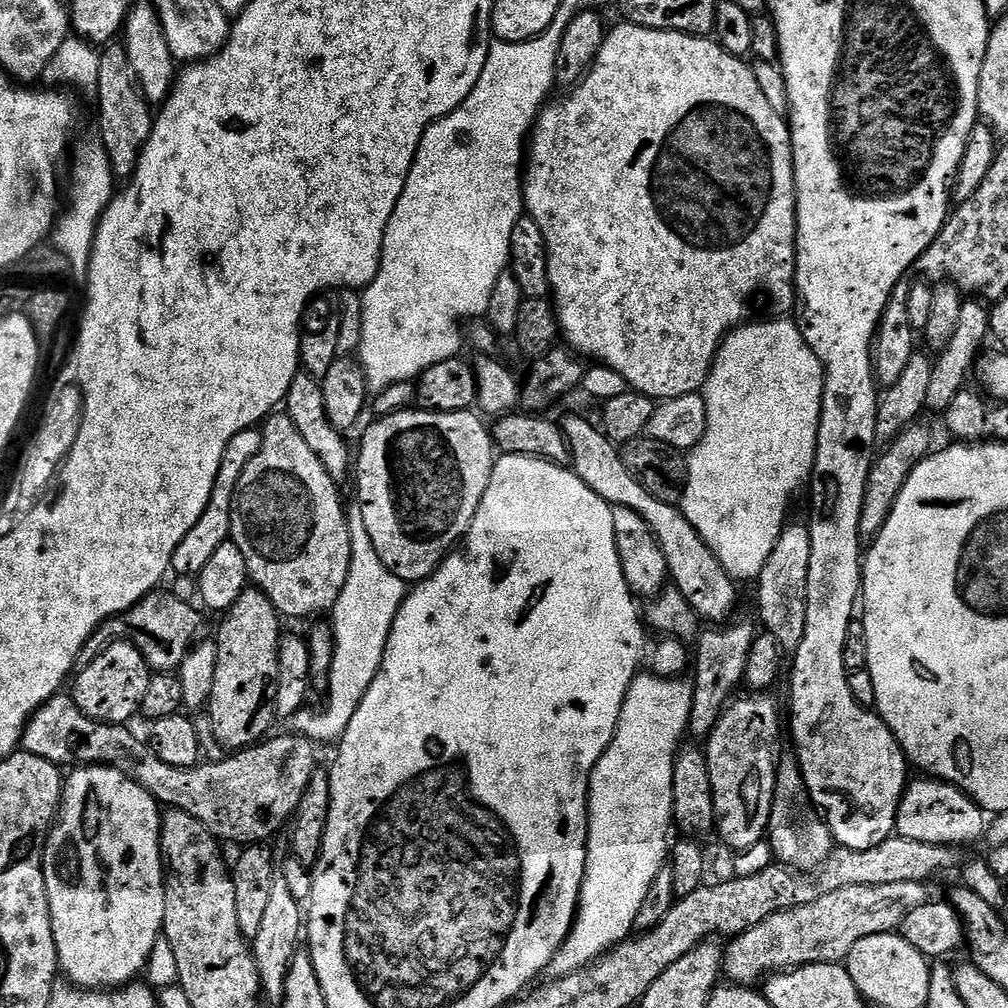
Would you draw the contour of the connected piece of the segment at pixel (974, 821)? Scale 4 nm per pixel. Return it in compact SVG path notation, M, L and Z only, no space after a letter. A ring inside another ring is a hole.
M935 778L913 779L904 790L898 806L895 835L927 844L972 844L986 832L986 813L971 796L954 784Z

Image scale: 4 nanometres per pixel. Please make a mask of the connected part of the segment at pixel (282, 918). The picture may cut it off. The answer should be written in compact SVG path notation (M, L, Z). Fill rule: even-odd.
M283 878L274 882L274 890L270 890L270 902L266 906L262 926L258 934L251 937L252 957L256 959L256 973L260 976L263 999L268 999L274 1006L279 1005L284 994L291 962L302 944L302 904L293 896Z

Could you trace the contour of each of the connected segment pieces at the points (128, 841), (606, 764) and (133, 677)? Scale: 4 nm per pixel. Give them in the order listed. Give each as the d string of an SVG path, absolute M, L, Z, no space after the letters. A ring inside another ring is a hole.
M76 766L71 769L72 773L67 773L64 781L64 794L60 797L60 810L56 818L55 824L52 826L52 831L48 833L48 843L44 846L44 877L46 878L46 898L48 899L48 905L50 906L50 922L52 923L52 934L54 936L54 942L56 943L56 958L58 961L58 968L61 973L64 972L69 981L75 987L81 990L119 990L126 984L133 983L137 979L136 975L140 971L144 972L149 967L152 959L152 951L156 948L156 936L158 937L164 931L164 911L166 910L166 898L164 897L164 886L166 883L166 864L162 859L162 853L160 851L160 822L162 819L162 808L154 797L151 796L146 789L144 789L137 780L133 780L129 777L127 772L121 772L119 768L107 767L107 766Z
M637 675L636 679L628 687L626 698L622 702L622 710L618 718L618 726L610 742L608 749L602 754L602 758L598 758L595 770L592 771L590 781L590 795L588 797L588 853L586 854L586 866L584 867L584 884L580 887L580 906L576 913L576 918L572 922L572 929L568 932L568 938L564 945L556 952L556 957L550 965L550 972L553 977L569 976L571 972L578 971L579 968L585 968L588 964L593 964L598 957L616 947L622 941L629 939L633 935L634 925L638 918L638 909L642 906L643 899L650 888L650 882L654 880L657 873L665 865L666 857L670 852L670 839L668 840L668 827L673 827L672 818L672 786L674 776L674 762L676 761L676 753L682 747L680 739L685 738L688 729L688 719L691 716L691 699L683 692L682 689L668 678L661 678L659 675L644 676Z
M116 641L96 656L90 666L81 669L73 679L70 695L83 714L98 723L123 724L140 712L142 699L152 677L143 654L129 641Z

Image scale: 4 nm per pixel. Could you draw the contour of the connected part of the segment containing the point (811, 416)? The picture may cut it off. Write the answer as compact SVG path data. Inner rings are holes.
M768 318L763 322L765 324L748 322L729 332L724 337L720 348L716 351L716 363L713 364L712 373L708 375L708 380L704 383L702 389L708 428L699 444L691 449L686 460L686 479L684 482L684 499L682 501L684 516L690 522L690 526L694 526L696 533L707 542L708 549L716 555L718 562L736 582L741 582L740 580L755 581L759 577L774 550L774 546L778 542L780 532L786 526L784 515L788 512L788 503L791 502L792 495L804 483L805 487L813 479L816 467L816 443L818 442L820 411L824 401L824 366L814 354L814 350L810 350L806 338L802 338L800 327L791 319L788 320L788 318Z

